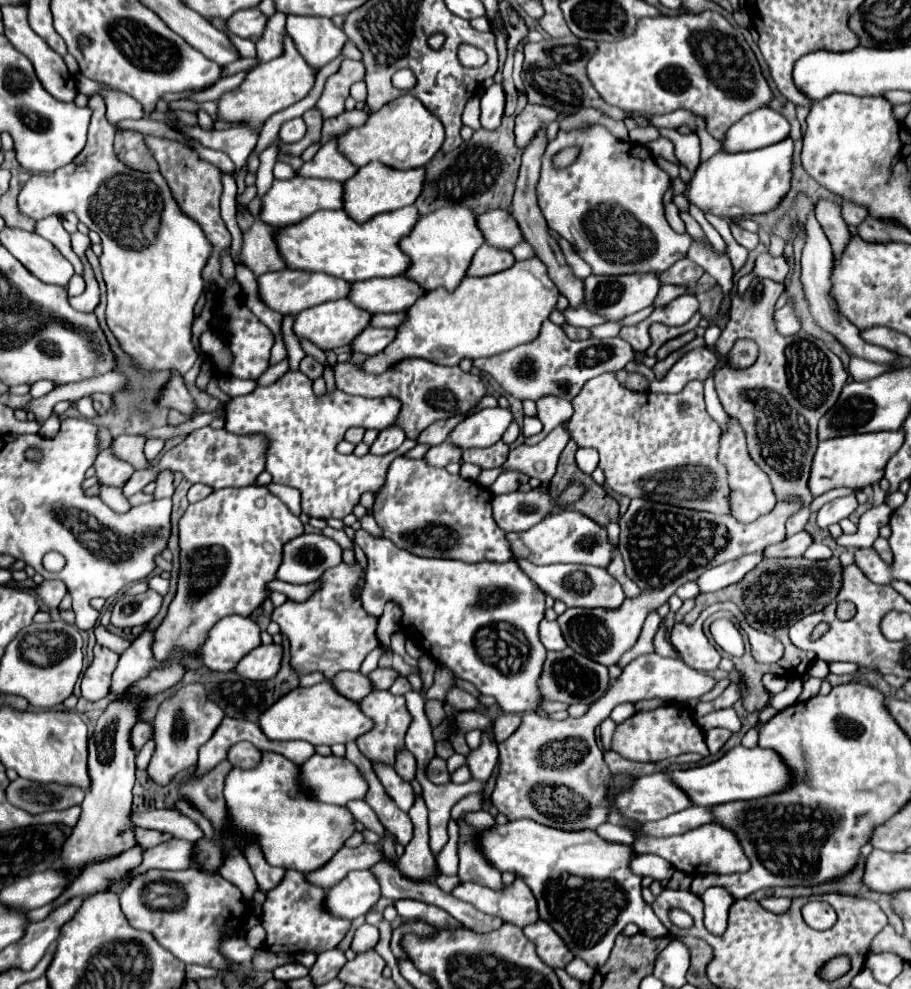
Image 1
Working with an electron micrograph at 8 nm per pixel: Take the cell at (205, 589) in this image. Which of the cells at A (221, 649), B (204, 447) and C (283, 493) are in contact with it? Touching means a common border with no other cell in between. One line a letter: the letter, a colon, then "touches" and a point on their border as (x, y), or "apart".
A: touches (218, 621)
B: touches (234, 486)
C: touches (281, 501)

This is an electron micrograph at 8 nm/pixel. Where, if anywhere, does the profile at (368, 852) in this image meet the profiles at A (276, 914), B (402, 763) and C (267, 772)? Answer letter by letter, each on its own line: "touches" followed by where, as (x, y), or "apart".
A: touches (312, 884)
B: apart
C: touches (323, 863)

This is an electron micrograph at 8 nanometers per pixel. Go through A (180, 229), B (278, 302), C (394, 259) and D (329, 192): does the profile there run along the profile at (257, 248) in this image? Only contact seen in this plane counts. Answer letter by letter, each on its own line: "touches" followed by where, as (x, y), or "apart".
A: apart
B: touches (270, 271)
C: touches (277, 249)
D: touches (266, 223)

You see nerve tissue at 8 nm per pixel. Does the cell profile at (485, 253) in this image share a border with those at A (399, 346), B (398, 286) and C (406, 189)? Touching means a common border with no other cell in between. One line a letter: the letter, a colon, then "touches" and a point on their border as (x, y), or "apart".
A: touches (493, 273)
B: apart
C: apart

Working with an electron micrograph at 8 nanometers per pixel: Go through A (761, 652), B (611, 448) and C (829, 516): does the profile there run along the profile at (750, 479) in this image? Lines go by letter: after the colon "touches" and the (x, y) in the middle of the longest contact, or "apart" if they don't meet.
A: apart
B: touches (725, 472)
C: apart

